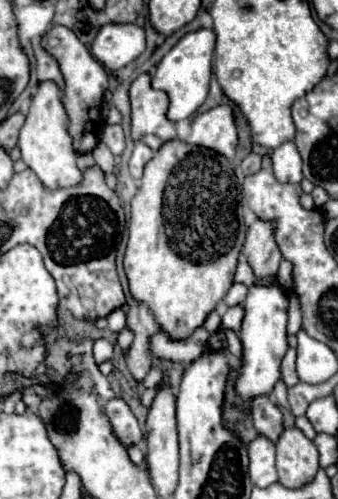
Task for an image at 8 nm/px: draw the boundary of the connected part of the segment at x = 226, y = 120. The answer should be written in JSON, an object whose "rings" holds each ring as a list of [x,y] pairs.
{"rings":[[[219,105],[215,109],[199,113],[191,123],[191,133],[185,143],[199,145],[221,153],[225,159],[233,159],[237,147],[237,129],[231,107]]]}

